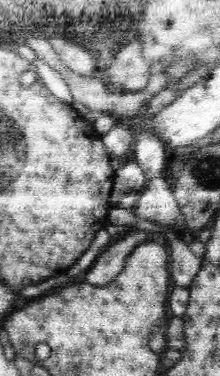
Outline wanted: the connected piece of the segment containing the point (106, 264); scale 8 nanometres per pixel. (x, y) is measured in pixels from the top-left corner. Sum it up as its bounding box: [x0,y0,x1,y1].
[81,230,152,286]

